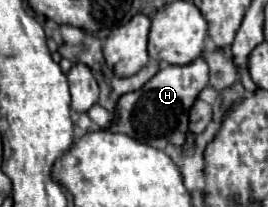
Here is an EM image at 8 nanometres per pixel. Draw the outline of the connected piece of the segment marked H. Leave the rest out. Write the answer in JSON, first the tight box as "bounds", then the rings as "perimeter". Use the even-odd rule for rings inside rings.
{"bounds":[109,58,209,150],"perimeter":[[[195,58],[187,66],[169,64],[161,68],[141,90],[123,94],[123,98],[119,98],[119,104],[117,104],[119,122],[111,124],[109,130],[123,132],[159,150],[163,150],[169,144],[173,146],[183,144],[185,134],[187,134],[189,110],[193,102],[197,100],[199,92],[207,86],[207,80],[209,80],[209,68],[203,58]]]}

